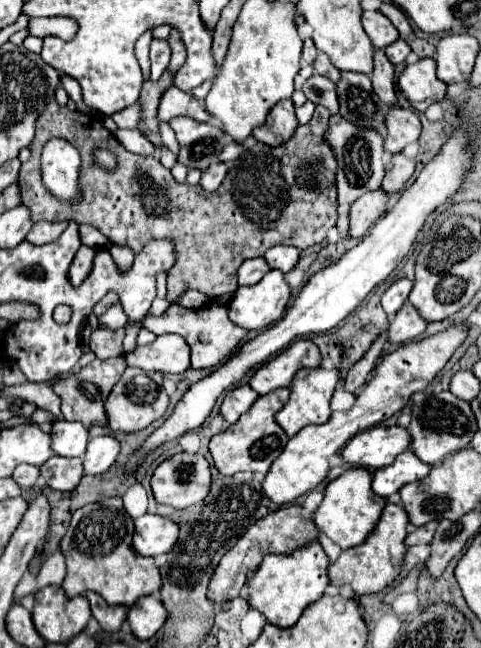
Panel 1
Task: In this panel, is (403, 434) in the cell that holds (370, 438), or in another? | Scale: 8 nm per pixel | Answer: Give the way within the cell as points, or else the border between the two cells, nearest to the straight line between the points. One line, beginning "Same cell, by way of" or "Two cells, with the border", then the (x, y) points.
Same cell, by way of (390, 441)

